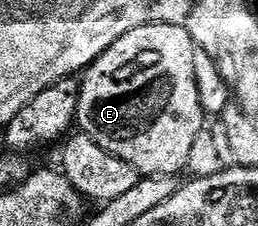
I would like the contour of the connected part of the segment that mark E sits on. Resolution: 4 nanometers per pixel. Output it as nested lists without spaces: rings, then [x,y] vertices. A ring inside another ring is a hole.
[[[151,23],[145,26],[137,26],[133,31],[125,33],[111,47],[105,50],[90,67],[84,70],[79,81],[78,107],[75,115],[76,126],[80,129],[80,132],[86,133],[91,139],[96,141],[103,150],[133,166],[140,176],[178,176],[177,173],[181,169],[183,171],[186,168],[195,137],[199,135],[201,130],[204,130],[207,122],[207,114],[205,115],[203,111],[203,103],[197,81],[197,55],[199,56],[198,48],[185,25]]]

